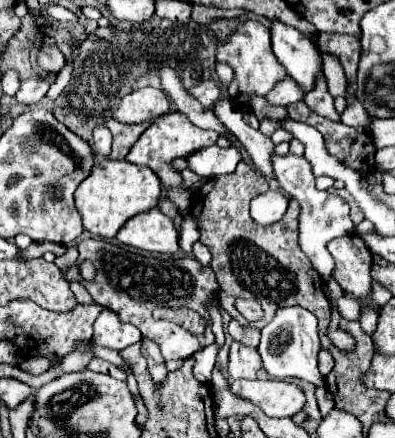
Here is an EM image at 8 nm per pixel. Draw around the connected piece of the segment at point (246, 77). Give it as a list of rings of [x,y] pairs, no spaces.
[[[246,20],[238,24],[228,40],[218,44],[216,60],[226,62],[234,70],[234,80],[228,88],[228,94],[236,104],[248,104],[250,96],[266,96],[268,90],[276,86],[276,82],[286,78],[284,66],[280,66],[280,62],[276,62],[276,56],[272,54],[270,28],[258,20]]]

